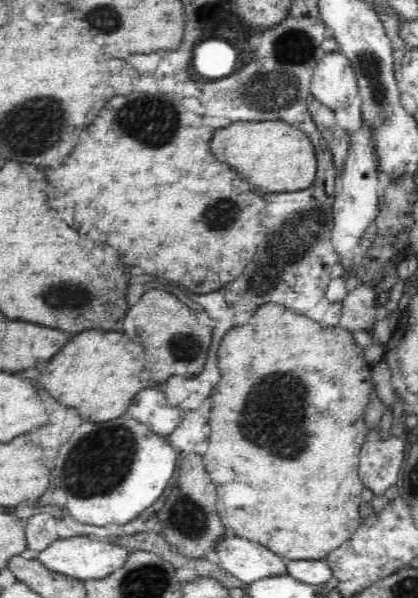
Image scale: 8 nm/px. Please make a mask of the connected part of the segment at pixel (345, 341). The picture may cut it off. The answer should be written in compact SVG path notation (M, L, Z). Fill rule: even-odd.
M268 302L262 303L262 305L258 305L256 309L253 310L254 313L250 319L244 325L237 325L234 329L228 330L228 332L224 335L224 339L220 343L218 351L218 368L222 373L220 381L217 383L216 387L212 390L211 395L212 398L212 412L210 413L210 417L208 419L207 431L212 431L210 435L208 435L208 439L210 439L210 447L208 447L208 453L203 455L203 461L206 463L206 471L208 471L208 476L212 479L212 483L216 485L216 491L218 491L218 499L216 504L216 509L218 509L218 515L220 521L222 522L222 526L224 529L232 529L234 533L240 537L244 537L248 539L248 541L253 541L256 543L260 543L266 549L270 550L272 553L279 555L281 558L286 561L298 561L298 559L306 559L306 560L324 560L325 557L333 552L336 548L339 548L356 529L361 524L362 516L359 512L361 501L360 501L360 493L365 488L364 483L360 480L360 462L359 455L364 445L367 429L366 425L364 425L364 411L366 407L368 407L370 403L370 397L372 397L372 392L375 391L375 385L373 382L373 378L371 375L371 366L366 363L364 360L364 351L356 345L356 341L353 335L345 329L342 329L339 325L334 327L325 327L321 324L321 322L311 320L307 318L304 314L298 314L283 305ZM310 403L314 403L314 405L324 405L324 407L292 407L292 405L310 405Z

